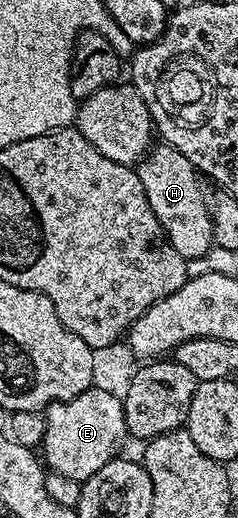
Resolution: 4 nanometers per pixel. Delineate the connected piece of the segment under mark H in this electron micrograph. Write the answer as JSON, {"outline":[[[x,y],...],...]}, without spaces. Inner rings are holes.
{"outline":[[[165,142],[152,146],[137,164],[139,180],[149,197],[149,209],[167,234],[169,245],[185,260],[201,257],[213,246],[214,225],[211,223],[209,199],[203,196],[201,176],[195,166],[176,147]]]}

